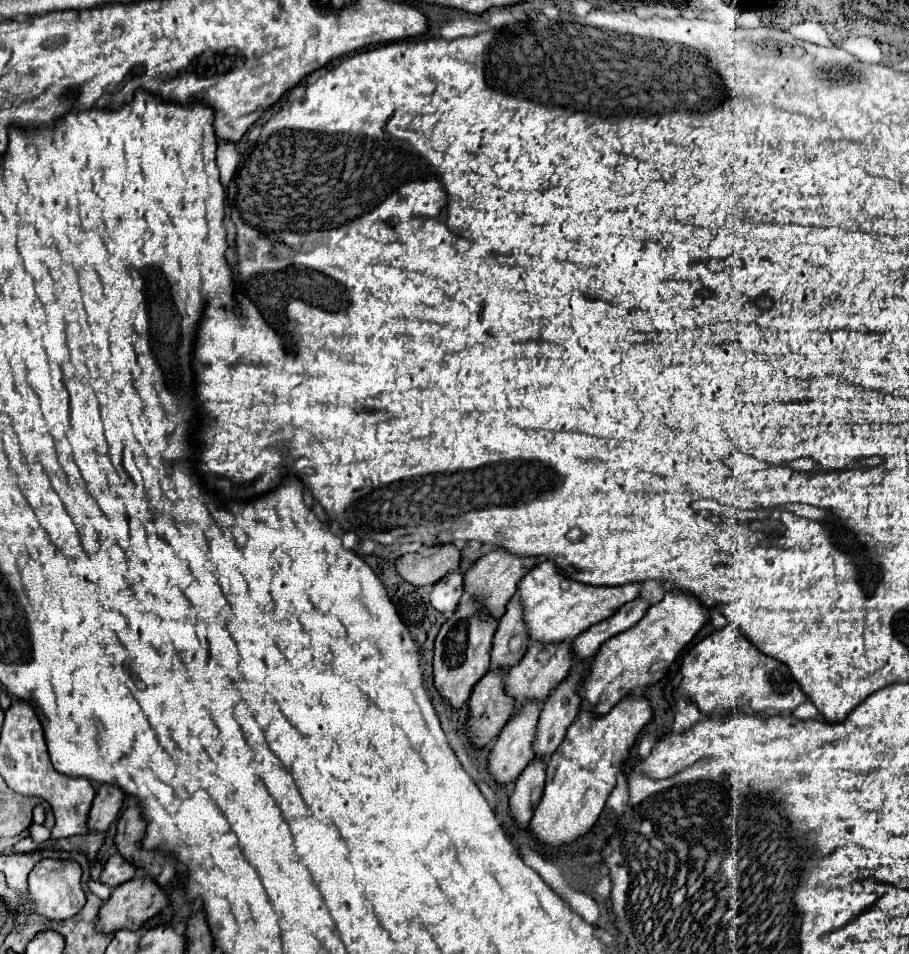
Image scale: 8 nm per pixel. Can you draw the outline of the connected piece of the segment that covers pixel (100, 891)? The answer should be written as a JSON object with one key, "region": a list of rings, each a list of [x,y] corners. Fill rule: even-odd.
{"region":[[[90,879],[88,887],[89,890],[92,890],[92,892],[102,900],[107,900],[113,891],[113,888],[108,885],[102,884],[98,881],[95,882],[92,879]]]}

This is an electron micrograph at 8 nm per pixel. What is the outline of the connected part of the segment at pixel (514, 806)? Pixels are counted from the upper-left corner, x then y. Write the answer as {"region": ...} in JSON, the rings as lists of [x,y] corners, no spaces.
{"region":[[[534,758],[516,780],[514,794],[510,796],[510,816],[526,828],[532,820],[536,804],[540,802],[546,780],[546,758]]]}

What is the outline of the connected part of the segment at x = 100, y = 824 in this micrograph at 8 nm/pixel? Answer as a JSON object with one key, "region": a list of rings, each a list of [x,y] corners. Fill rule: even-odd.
{"region":[[[102,784],[88,812],[88,830],[106,832],[110,824],[118,818],[122,802],[124,802],[124,792],[118,786]]]}

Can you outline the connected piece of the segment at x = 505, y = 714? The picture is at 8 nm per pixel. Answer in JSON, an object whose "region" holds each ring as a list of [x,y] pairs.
{"region":[[[490,670],[476,686],[470,696],[470,738],[482,748],[486,746],[508,722],[514,712],[512,696],[504,692],[504,680],[508,672]]]}

